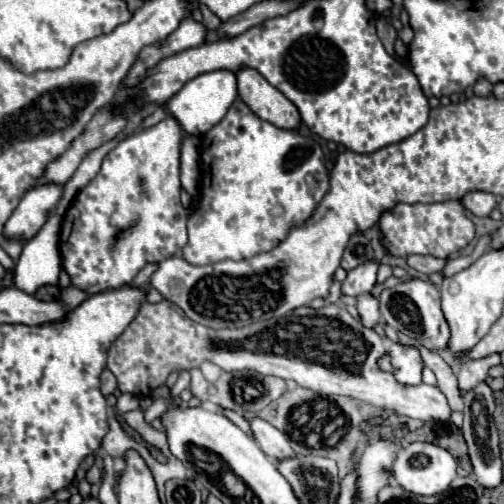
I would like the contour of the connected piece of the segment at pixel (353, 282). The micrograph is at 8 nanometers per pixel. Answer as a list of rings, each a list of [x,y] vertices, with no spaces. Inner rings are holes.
[[[368,260],[358,268],[350,270],[348,278],[342,282],[342,294],[358,296],[360,292],[370,292],[376,284],[376,272],[378,272],[376,260]]]

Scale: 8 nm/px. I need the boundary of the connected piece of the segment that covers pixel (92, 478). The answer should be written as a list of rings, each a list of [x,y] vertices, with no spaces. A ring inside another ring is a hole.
[[[98,456],[98,458],[96,458],[96,462],[92,464],[92,468],[86,472],[86,480],[88,480],[90,484],[100,482],[100,478],[102,478],[102,468],[104,468],[104,464],[102,464],[102,458]]]

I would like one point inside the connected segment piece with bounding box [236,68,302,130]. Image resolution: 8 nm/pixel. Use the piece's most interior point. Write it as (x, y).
(269, 103)

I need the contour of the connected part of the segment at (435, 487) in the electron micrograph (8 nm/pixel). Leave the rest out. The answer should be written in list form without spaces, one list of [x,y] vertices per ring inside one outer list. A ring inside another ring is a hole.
[[[416,442],[406,446],[394,464],[394,480],[398,486],[402,486],[406,492],[412,494],[420,494],[420,496],[434,496],[444,492],[450,482],[456,478],[456,460],[450,456],[448,450],[436,446],[436,444],[428,444],[428,442]]]

